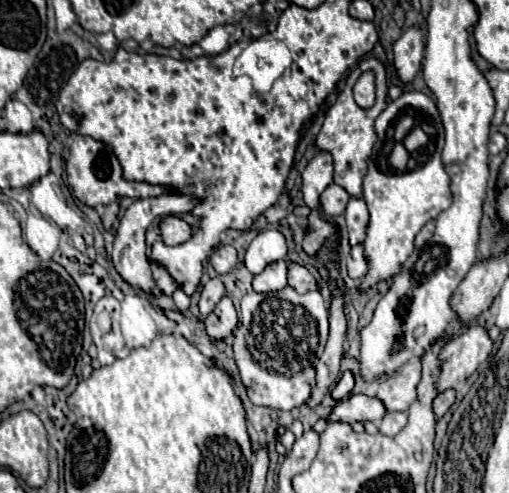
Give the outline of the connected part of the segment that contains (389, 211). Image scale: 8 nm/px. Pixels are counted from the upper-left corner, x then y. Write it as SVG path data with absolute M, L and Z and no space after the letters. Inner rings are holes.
M404 91L396 101L392 101L376 119L378 141L368 159L368 173L364 177L364 201L370 211L364 255L368 261L368 273L360 283L360 291L368 291L376 287L380 281L394 279L410 253L414 251L414 237L418 231L430 221L436 219L444 209L450 207L450 179L442 165L442 121L434 101L418 91ZM408 111L412 113L428 113L428 145L422 149L424 153L412 153L406 169L396 169L388 163L388 155L394 149L394 131L396 125Z

